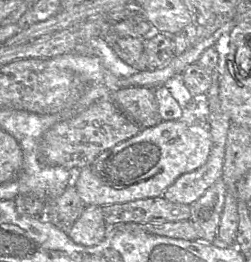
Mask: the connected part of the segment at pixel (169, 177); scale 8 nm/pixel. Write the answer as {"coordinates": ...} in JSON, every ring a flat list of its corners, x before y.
{"coordinates":[[161,120,157,125,141,128,135,136,103,151,91,164,76,173,73,184,86,206,161,197,178,177,200,168,207,161,210,149,211,135,206,125]]}

